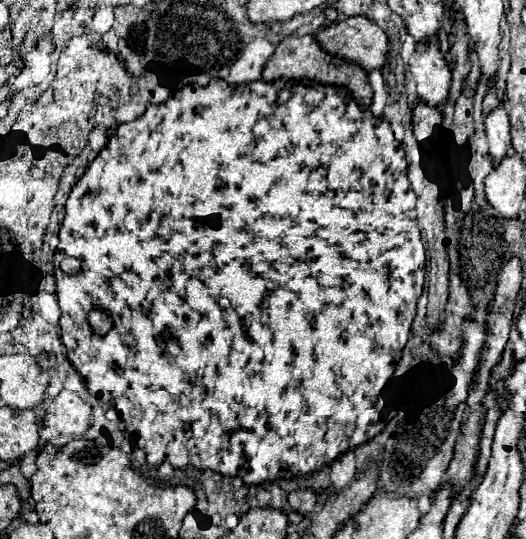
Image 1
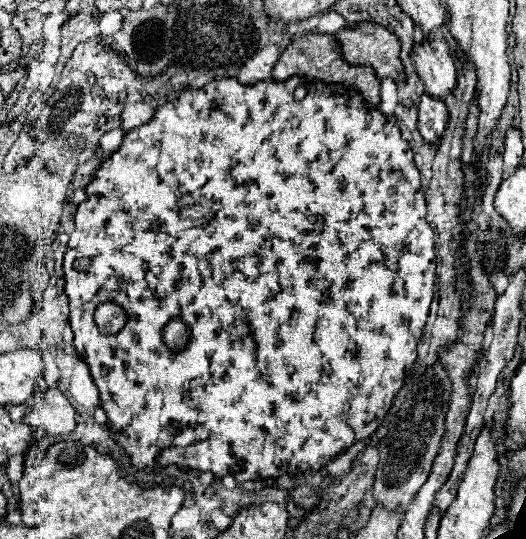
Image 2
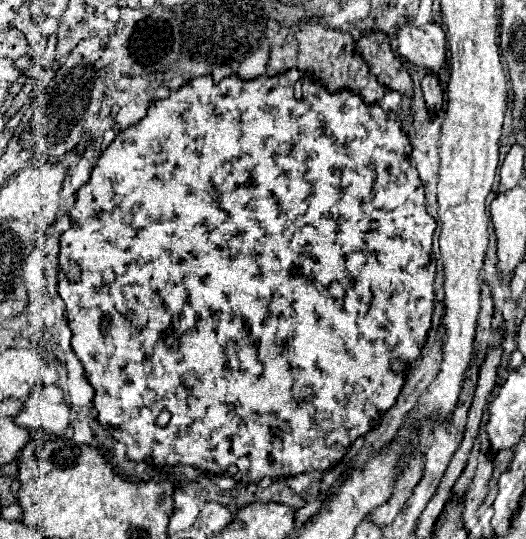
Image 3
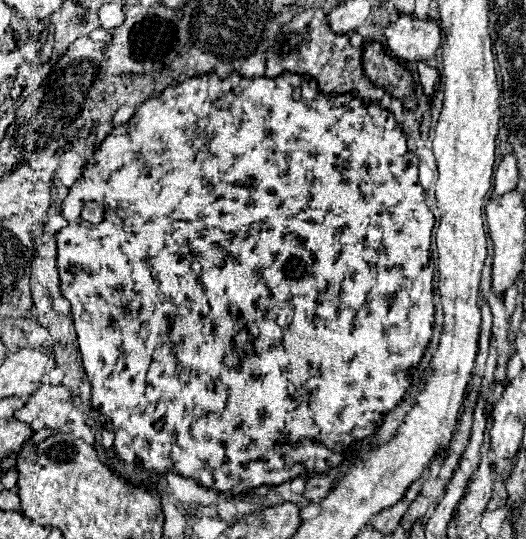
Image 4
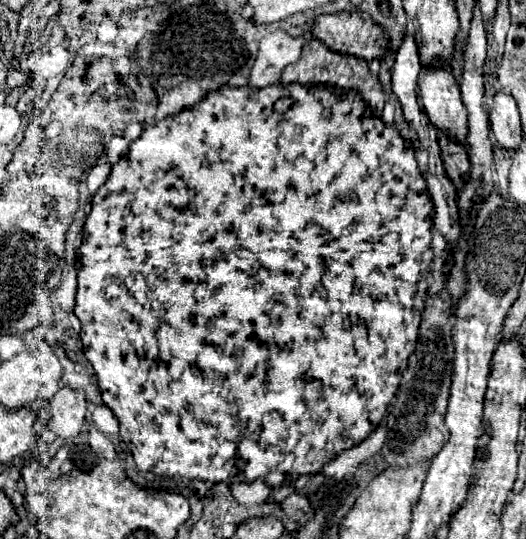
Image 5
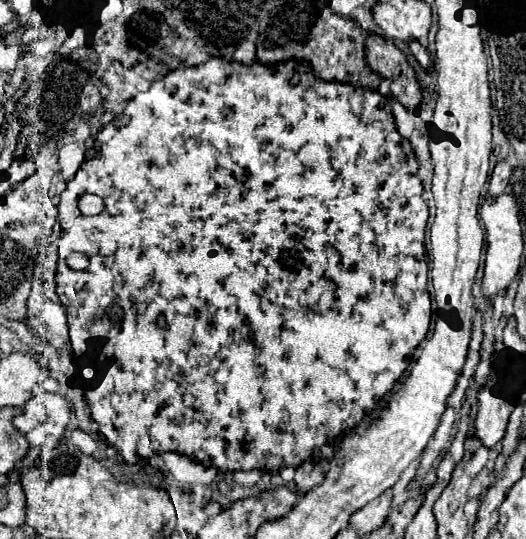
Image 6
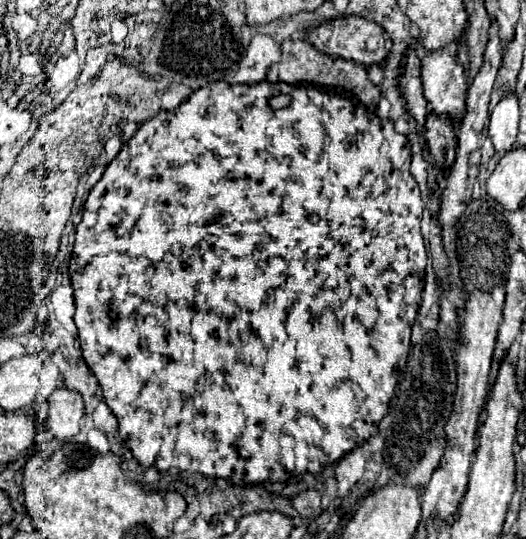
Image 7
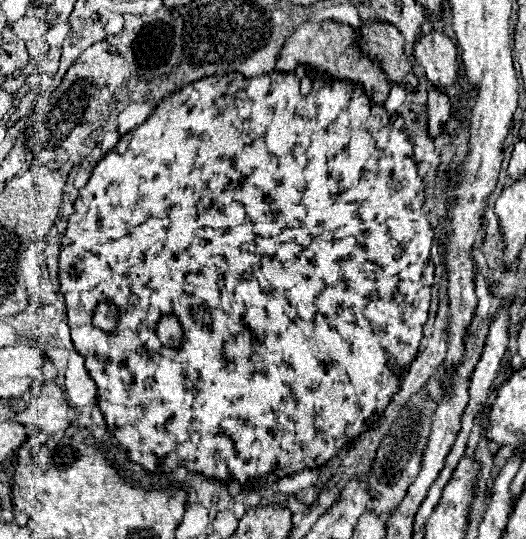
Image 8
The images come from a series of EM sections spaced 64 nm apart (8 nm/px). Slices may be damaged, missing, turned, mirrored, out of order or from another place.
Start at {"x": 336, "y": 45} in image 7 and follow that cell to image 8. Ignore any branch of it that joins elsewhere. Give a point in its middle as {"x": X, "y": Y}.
{"x": 385, "y": 43}

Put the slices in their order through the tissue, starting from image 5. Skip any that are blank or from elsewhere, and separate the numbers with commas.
5, 7, 1, 2, 8, 3, 4, 6

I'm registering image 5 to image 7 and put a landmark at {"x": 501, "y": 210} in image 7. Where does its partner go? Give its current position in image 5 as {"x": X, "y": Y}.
{"x": 522, "y": 214}

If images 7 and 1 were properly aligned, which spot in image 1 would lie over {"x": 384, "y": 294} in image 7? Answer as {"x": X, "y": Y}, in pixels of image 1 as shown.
{"x": 383, "y": 293}

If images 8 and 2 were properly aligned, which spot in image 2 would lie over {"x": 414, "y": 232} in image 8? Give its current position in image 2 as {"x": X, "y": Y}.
{"x": 416, "y": 228}

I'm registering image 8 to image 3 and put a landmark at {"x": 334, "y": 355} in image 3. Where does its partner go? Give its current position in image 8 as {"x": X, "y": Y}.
{"x": 332, "y": 350}

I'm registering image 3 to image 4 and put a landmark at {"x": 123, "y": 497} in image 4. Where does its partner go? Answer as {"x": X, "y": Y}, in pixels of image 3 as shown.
{"x": 129, "y": 494}

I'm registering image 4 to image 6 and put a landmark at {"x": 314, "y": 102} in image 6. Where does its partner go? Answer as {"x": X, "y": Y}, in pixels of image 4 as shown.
{"x": 318, "y": 113}

